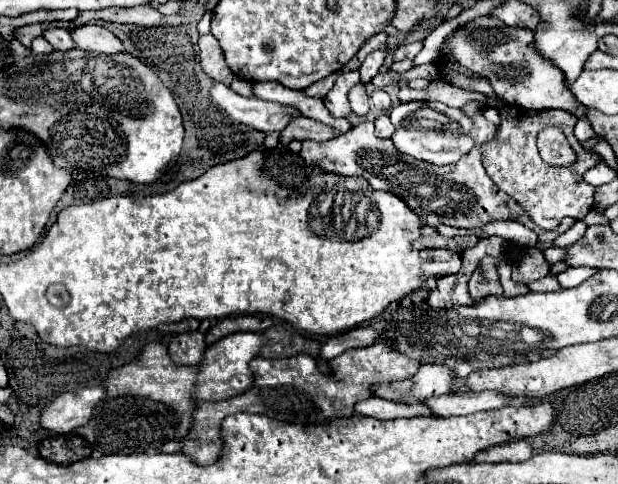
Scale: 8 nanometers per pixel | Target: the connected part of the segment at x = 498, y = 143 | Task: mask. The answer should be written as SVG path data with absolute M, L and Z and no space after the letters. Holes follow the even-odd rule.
M511 105L499 111L499 115L501 115L501 123L497 125L495 137L481 145L483 167L487 175L493 179L493 183L501 187L505 193L509 193L525 209L527 217L545 231L555 229L563 217L583 219L591 211L593 195L595 195L595 187L585 183L583 173L591 169L593 165L597 165L601 159L599 155L585 151L583 145L573 135L577 117L569 115L567 111L559 111L559 109L527 111L523 107L511 107ZM547 125L561 127L563 133L567 135L567 141L577 153L575 169L573 167L551 167L543 163L543 159L539 157L535 141L537 141L537 133Z

